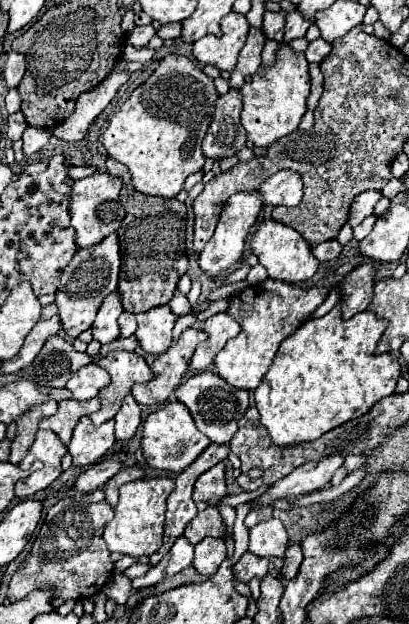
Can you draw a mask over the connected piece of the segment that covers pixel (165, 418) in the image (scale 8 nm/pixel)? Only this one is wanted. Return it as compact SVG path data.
M179 401L165 403L161 409L149 413L143 423L141 449L147 459L147 465L151 465L155 469L181 473L185 467L189 467L199 457L199 453L209 443L211 441L203 433L199 433L199 429L195 429L195 421L193 421L189 409L185 405L181 405Z

